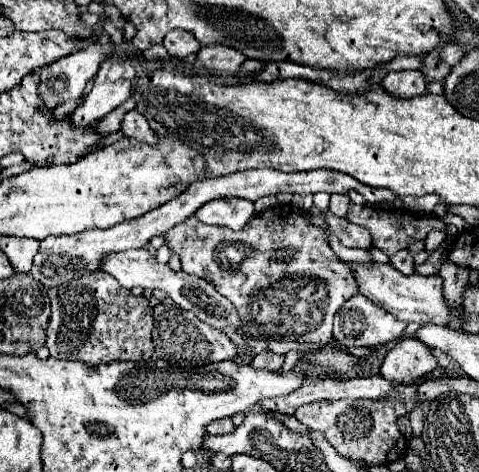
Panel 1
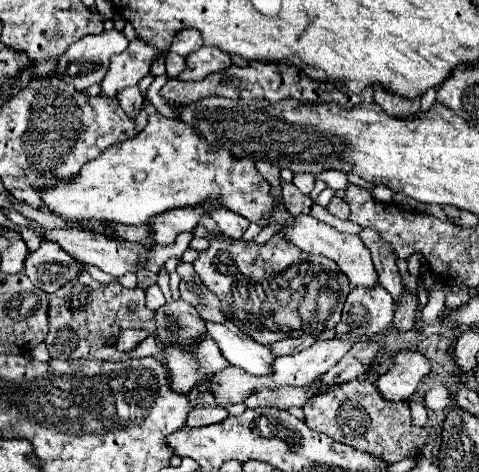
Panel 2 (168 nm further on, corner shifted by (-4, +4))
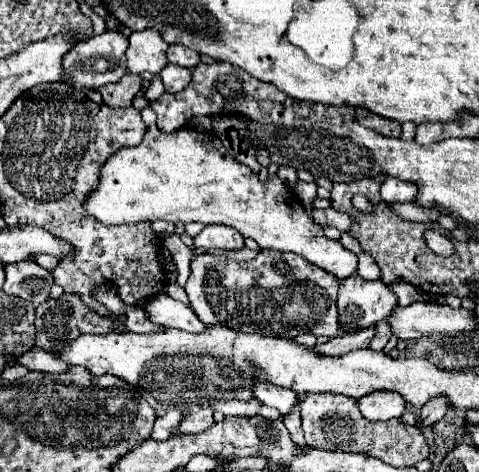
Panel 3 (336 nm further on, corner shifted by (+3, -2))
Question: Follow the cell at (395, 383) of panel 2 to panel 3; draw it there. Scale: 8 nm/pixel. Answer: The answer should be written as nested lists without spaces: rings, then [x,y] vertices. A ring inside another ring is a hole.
[[[388,390],[366,394],[358,402],[360,402],[360,412],[368,420],[400,418],[406,410],[406,400],[398,392],[388,392]]]

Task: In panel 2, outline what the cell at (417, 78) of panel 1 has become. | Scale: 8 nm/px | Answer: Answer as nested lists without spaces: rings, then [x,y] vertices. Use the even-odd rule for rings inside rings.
[[[375,88],[375,98],[373,102],[377,106],[383,108],[383,112],[387,112],[389,116],[395,116],[395,118],[401,118],[401,120],[407,120],[411,116],[417,114],[419,110],[419,98],[401,98],[401,96],[395,96],[383,88]]]

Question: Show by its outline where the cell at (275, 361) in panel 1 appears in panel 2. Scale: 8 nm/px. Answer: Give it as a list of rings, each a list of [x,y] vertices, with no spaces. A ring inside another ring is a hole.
[[[299,336],[299,338],[285,338],[285,340],[279,340],[271,346],[271,352],[273,356],[283,356],[283,354],[295,354],[295,352],[301,352],[309,346],[313,346],[317,342],[317,336]]]

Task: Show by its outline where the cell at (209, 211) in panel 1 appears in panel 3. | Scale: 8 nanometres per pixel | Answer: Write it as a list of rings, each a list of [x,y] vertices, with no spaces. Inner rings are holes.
[[[204,226],[204,230],[194,238],[196,248],[224,248],[224,250],[236,250],[244,246],[244,236],[238,230],[232,230],[230,226]]]

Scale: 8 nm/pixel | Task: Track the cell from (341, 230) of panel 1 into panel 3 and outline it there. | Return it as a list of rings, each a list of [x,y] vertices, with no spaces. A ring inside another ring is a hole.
[[[388,318],[386,320],[380,320],[380,322],[376,322],[376,334],[374,334],[374,338],[372,338],[372,342],[370,342],[370,348],[372,350],[382,350],[384,346],[386,346],[386,342],[390,340],[390,336],[392,336],[392,330],[390,330],[390,324],[388,324]]]

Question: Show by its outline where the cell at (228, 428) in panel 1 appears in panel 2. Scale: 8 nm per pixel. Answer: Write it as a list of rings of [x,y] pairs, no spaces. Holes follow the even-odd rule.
[[[211,402],[209,406],[203,406],[203,408],[197,408],[197,410],[191,410],[187,414],[187,426],[195,428],[195,426],[209,426],[209,424],[217,424],[221,420],[227,418],[227,410],[225,408],[219,408],[215,406],[215,402]]]

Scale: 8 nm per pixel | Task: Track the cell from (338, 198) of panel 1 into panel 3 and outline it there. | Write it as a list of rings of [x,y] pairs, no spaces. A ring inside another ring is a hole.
[[[334,208],[314,210],[312,216],[314,216],[314,222],[316,222],[316,224],[336,226],[340,232],[346,232],[346,230],[350,230],[350,226],[352,226],[352,218],[348,218],[348,214],[338,212],[338,210],[334,210]]]

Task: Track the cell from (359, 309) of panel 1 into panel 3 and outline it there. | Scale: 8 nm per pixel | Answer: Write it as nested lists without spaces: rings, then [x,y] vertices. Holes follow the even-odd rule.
[[[358,274],[340,282],[338,292],[338,322],[342,332],[372,328],[380,318],[386,318],[396,304],[396,296],[382,280],[362,280]]]

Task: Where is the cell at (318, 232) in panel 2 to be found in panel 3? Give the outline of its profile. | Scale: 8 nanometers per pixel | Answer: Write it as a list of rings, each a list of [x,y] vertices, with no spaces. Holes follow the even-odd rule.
[[[156,124],[148,126],[144,140],[138,146],[122,148],[112,154],[100,168],[98,186],[88,194],[84,202],[84,214],[94,216],[102,224],[140,224],[140,222],[202,222],[202,224],[226,224],[242,232],[244,238],[252,238],[260,248],[272,248],[278,252],[294,252],[308,262],[320,266],[322,270],[334,274],[338,280],[346,280],[356,274],[358,256],[342,246],[340,240],[330,240],[324,236],[324,230],[312,222],[304,212],[300,200],[292,190],[286,188],[278,176],[268,180],[258,180],[258,176],[238,162],[224,148],[222,140],[216,134],[200,134],[192,128],[180,128],[172,134],[162,132]]]

